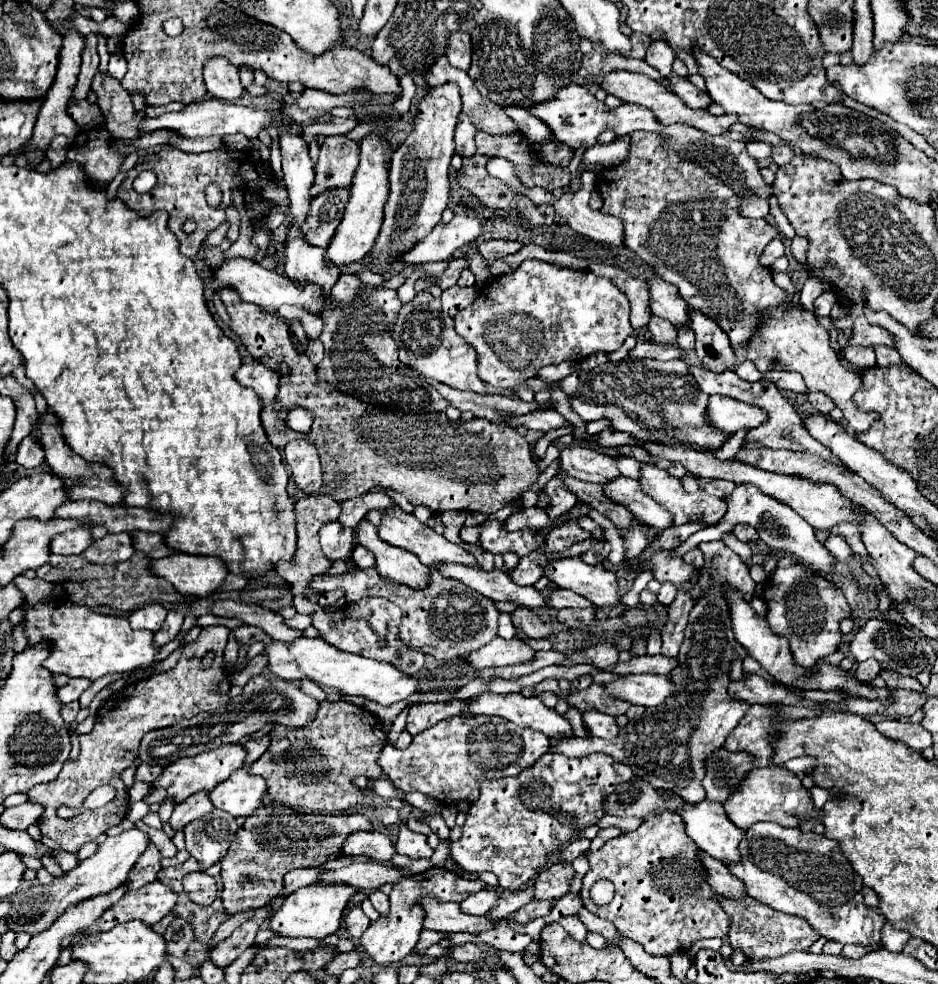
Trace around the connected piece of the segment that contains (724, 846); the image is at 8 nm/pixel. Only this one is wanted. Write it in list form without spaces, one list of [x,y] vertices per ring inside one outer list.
[[[710,800],[700,804],[684,802],[678,814],[682,816],[686,834],[700,850],[708,852],[720,862],[740,860],[738,844],[744,838],[744,830],[730,822],[722,804]]]

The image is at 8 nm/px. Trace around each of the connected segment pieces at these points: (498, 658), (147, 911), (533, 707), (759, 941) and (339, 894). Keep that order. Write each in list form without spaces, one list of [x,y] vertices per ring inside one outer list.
[[[496,636],[492,642],[488,642],[486,646],[482,646],[480,650],[464,656],[462,660],[472,666],[474,670],[480,668],[492,668],[492,666],[508,666],[508,664],[520,664],[520,662],[528,662],[534,658],[534,650],[530,646],[526,646],[522,640],[512,638],[512,640],[504,640],[500,636]]]
[[[162,882],[146,884],[138,890],[128,890],[126,896],[114,904],[114,908],[108,908],[98,918],[100,930],[112,930],[118,922],[130,922],[140,920],[146,926],[154,926],[160,922],[176,904],[176,894]]]
[[[484,692],[470,698],[470,706],[466,708],[470,714],[488,714],[488,716],[502,716],[518,726],[528,726],[546,734],[548,738],[554,734],[554,740],[564,740],[572,736],[572,728],[568,720],[554,710],[546,708],[540,698],[524,698],[522,694],[494,694]]]
[[[718,896],[718,904],[722,910],[730,916],[730,930],[728,930],[728,942],[742,950],[746,958],[750,960],[762,960],[762,958],[780,958],[788,952],[800,950],[808,952],[808,948],[818,940],[818,932],[810,928],[810,924],[798,916],[786,916],[782,912],[774,912],[768,904],[762,904],[754,898],[740,898],[730,900],[724,896]]]
[[[310,884],[310,886],[298,888],[282,902],[278,912],[270,918],[268,930],[272,930],[278,936],[288,936],[288,938],[296,938],[296,936],[326,938],[340,928],[340,918],[346,908],[346,902],[356,892],[358,892],[356,888],[346,886],[346,884]]]

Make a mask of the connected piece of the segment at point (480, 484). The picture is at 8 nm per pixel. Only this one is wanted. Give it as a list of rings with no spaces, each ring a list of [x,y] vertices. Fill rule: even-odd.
[[[230,288],[220,290],[220,296],[230,316],[230,328],[242,340],[250,356],[258,362],[266,360],[266,366],[276,372],[278,372],[278,364],[282,362],[290,368],[290,376],[286,376],[286,380],[280,380],[278,404],[274,404],[274,408],[262,406],[260,412],[262,424],[272,424],[276,420],[276,414],[286,410],[280,408],[280,404],[286,406],[286,402],[300,404],[314,414],[312,430],[306,436],[316,444],[322,460],[324,484],[318,490],[318,494],[328,494],[330,498],[342,502],[348,498],[362,496],[368,490],[380,486],[404,494],[412,506],[422,504],[430,508],[432,514],[442,514],[446,510],[494,514],[510,500],[520,498],[522,492],[536,482],[538,470],[536,470],[536,460],[532,458],[530,452],[530,444],[514,428],[508,428],[504,424],[492,424],[484,418],[472,418],[470,422],[450,420],[444,412],[426,412],[426,414],[394,412],[394,410],[366,404],[354,396],[346,396],[344,392],[338,392],[334,384],[326,384],[318,380],[316,366],[308,360],[304,352],[294,348],[290,340],[288,324],[284,320],[270,316],[268,312],[262,312],[256,304],[248,304],[240,300],[240,296]]]

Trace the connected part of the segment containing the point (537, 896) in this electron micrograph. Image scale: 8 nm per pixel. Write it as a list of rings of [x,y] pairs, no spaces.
[[[552,864],[534,878],[534,900],[562,898],[568,894],[570,880],[574,878],[572,864]]]

